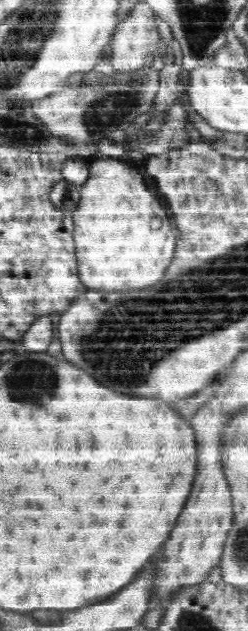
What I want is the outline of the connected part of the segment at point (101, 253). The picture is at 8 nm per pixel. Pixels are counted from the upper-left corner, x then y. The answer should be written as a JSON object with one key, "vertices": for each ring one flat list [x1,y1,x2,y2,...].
{"vertices":[[101,157,90,162,89,171,89,177,80,185,77,207,71,212,78,261,77,273,81,285,87,289,103,291,131,291,159,283,173,259,177,239,177,231,171,229,163,205,157,201,155,195,147,191,142,173,125,159]]}

